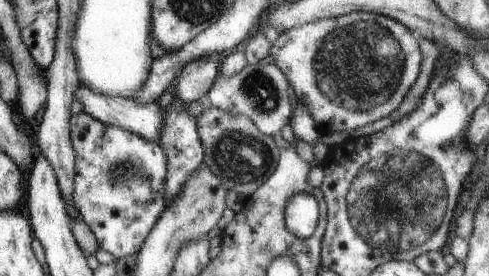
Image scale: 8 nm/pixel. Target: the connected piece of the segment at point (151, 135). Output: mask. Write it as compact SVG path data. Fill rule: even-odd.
M80 83L72 98L81 104L83 113L95 120L124 128L158 144L163 118L157 104L139 104L133 99L110 97L90 91Z

